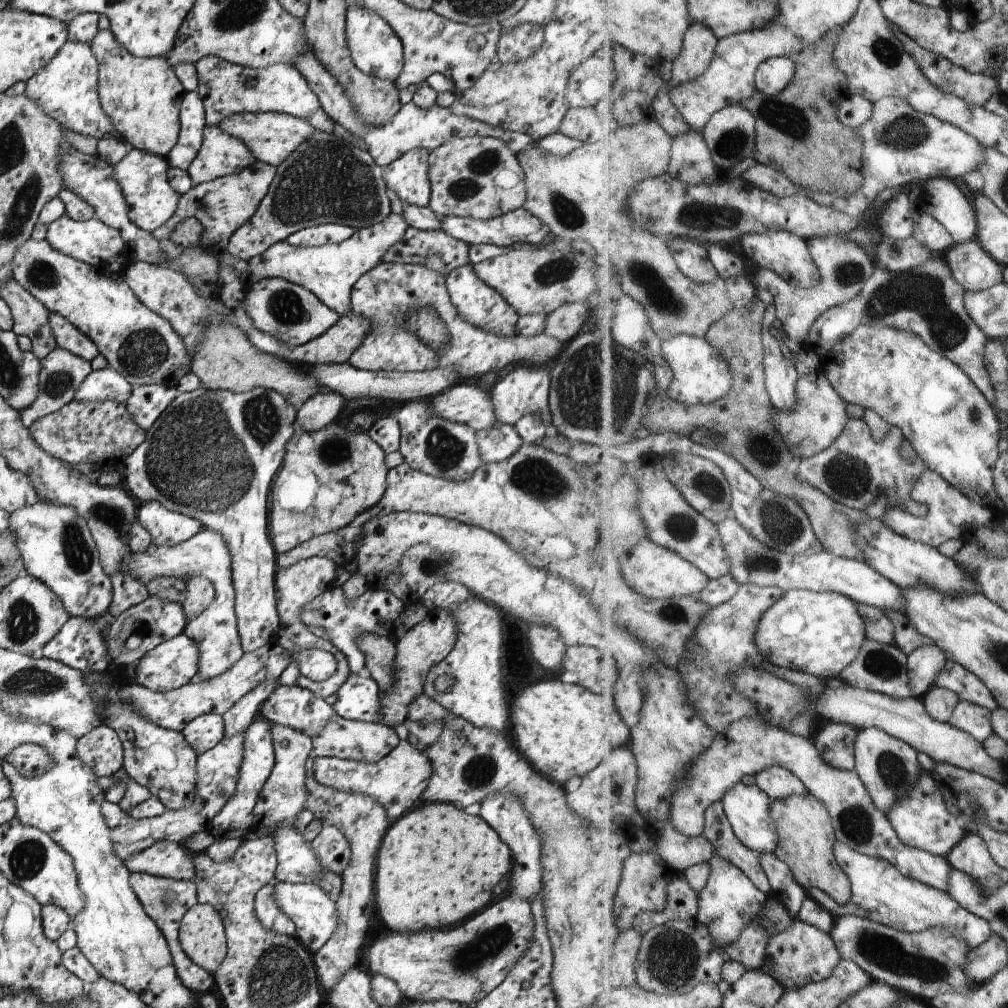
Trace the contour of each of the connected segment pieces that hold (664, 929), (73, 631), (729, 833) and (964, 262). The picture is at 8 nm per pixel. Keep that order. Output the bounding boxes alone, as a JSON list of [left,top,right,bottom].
[[639,918,730,995],[40,610,114,675],[707,801,773,894],[948,240,1004,291]]

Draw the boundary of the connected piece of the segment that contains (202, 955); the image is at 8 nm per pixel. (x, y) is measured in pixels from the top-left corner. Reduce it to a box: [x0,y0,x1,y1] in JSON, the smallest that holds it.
[179,903,227,975]

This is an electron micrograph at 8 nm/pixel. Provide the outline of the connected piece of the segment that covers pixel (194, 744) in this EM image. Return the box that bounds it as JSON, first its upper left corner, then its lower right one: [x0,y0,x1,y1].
[181,713,224,754]

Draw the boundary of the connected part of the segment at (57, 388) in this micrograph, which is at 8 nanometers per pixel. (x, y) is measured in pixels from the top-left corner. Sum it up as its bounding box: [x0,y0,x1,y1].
[18,347,93,429]

